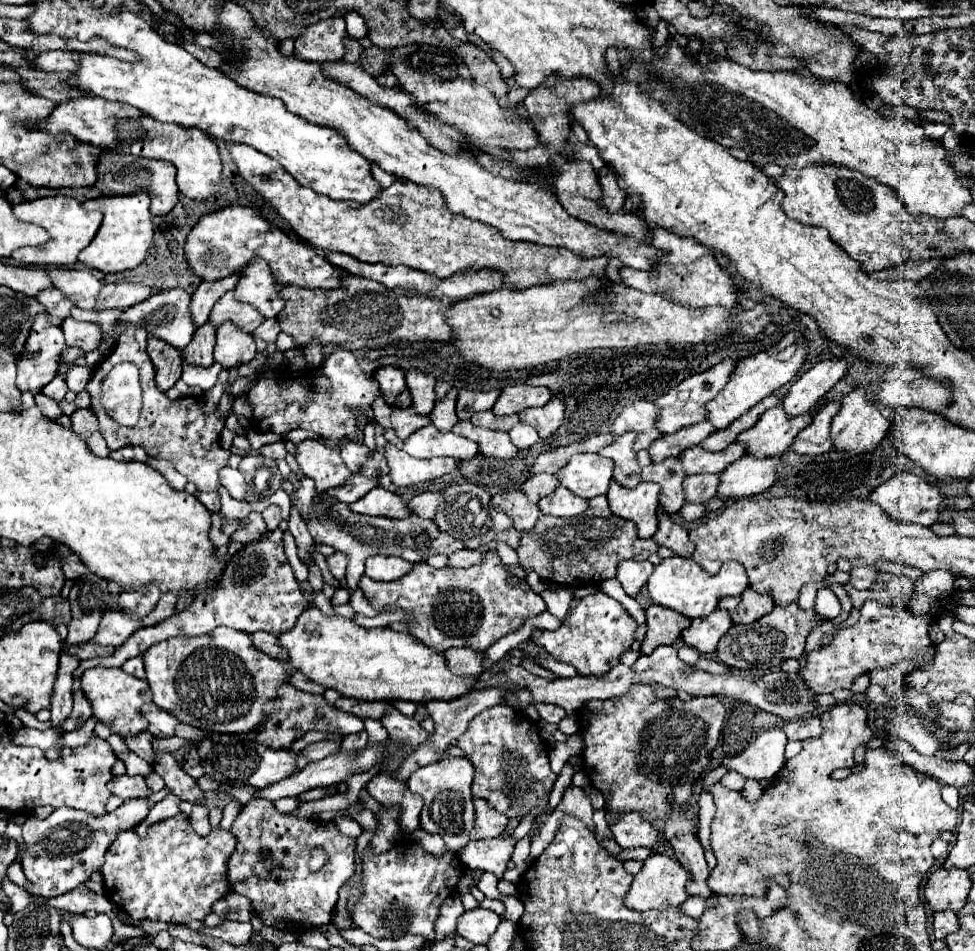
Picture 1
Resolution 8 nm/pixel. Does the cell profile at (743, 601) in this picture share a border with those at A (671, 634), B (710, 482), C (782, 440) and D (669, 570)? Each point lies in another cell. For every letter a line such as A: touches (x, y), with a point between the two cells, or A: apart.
A: apart
B: apart
C: apart
D: touches (732, 595)

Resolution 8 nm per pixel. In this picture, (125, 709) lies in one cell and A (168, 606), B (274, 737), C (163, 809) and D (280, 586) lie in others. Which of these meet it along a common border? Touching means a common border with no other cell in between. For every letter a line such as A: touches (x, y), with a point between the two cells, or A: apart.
A: apart
B: apart
C: apart
D: touches (99, 666)

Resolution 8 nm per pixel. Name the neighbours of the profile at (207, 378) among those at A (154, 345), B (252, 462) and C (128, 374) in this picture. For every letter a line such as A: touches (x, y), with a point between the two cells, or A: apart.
A: touches (181, 368)
B: apart
C: apart

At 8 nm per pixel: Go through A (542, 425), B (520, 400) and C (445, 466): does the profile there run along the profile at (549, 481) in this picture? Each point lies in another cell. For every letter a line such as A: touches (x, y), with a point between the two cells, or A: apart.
A: apart
B: apart
C: apart

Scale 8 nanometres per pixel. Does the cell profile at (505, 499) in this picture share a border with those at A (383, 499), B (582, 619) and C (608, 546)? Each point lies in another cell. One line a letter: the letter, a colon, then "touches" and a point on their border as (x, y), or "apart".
A: apart
B: apart
C: touches (532, 527)

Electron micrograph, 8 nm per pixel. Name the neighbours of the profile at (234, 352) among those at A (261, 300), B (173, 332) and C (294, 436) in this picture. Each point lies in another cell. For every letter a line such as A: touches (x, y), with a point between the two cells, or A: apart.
A: apart
B: apart
C: apart

